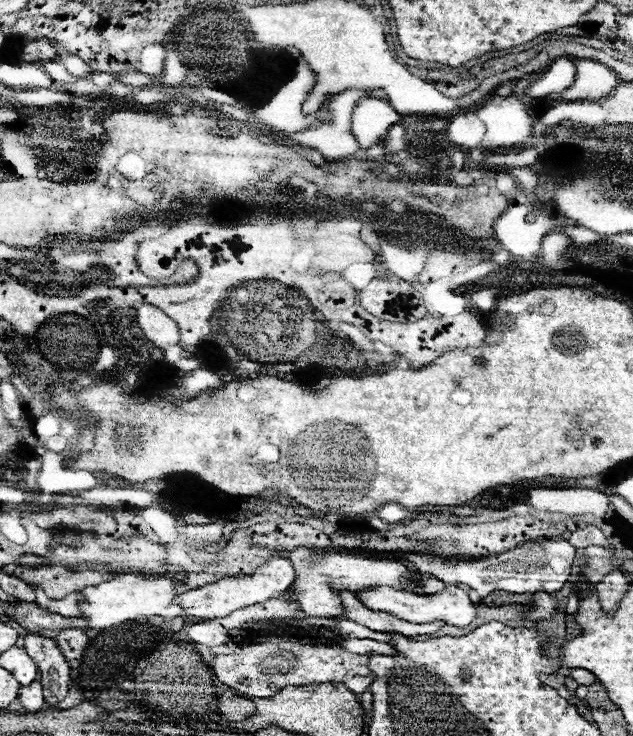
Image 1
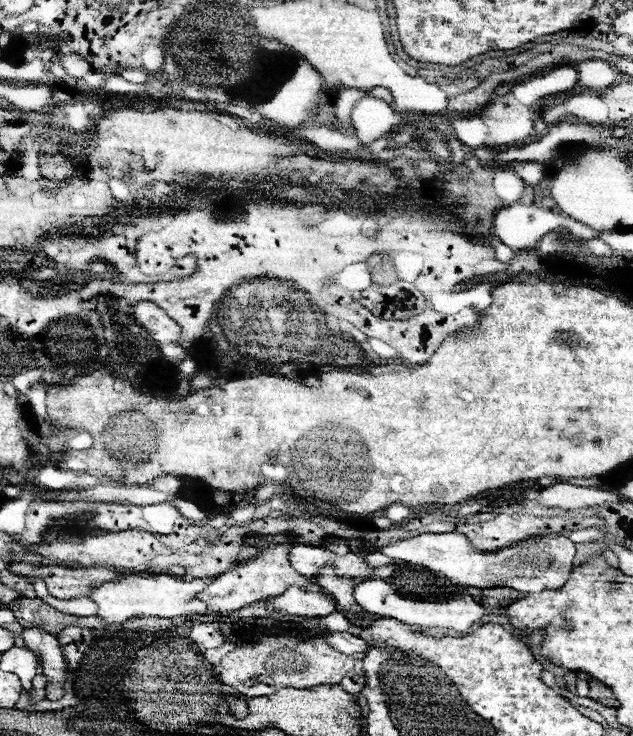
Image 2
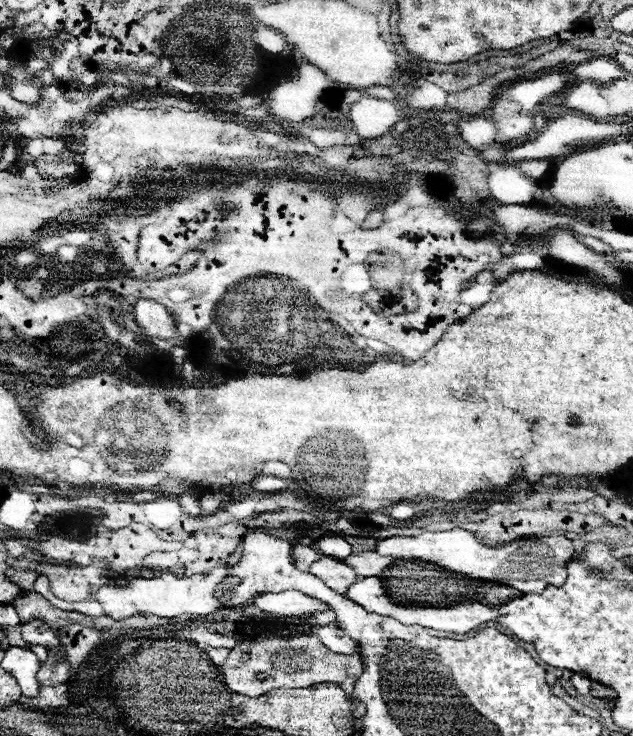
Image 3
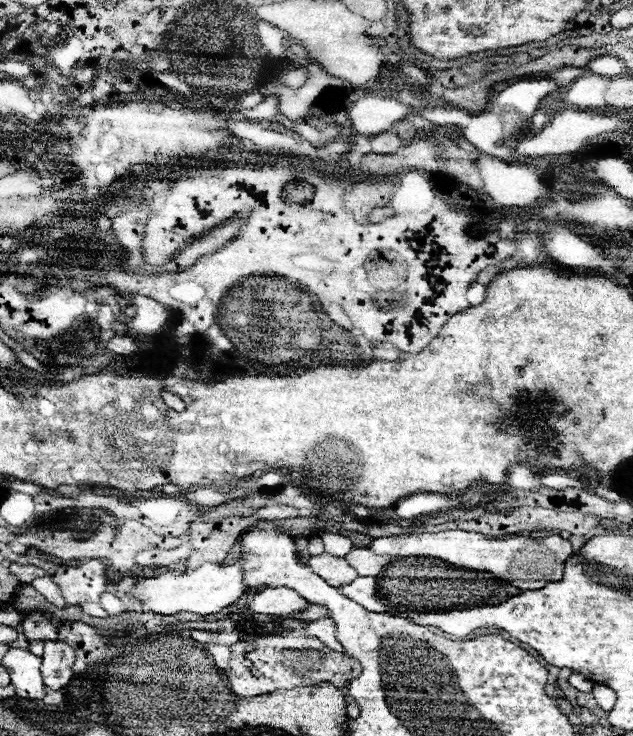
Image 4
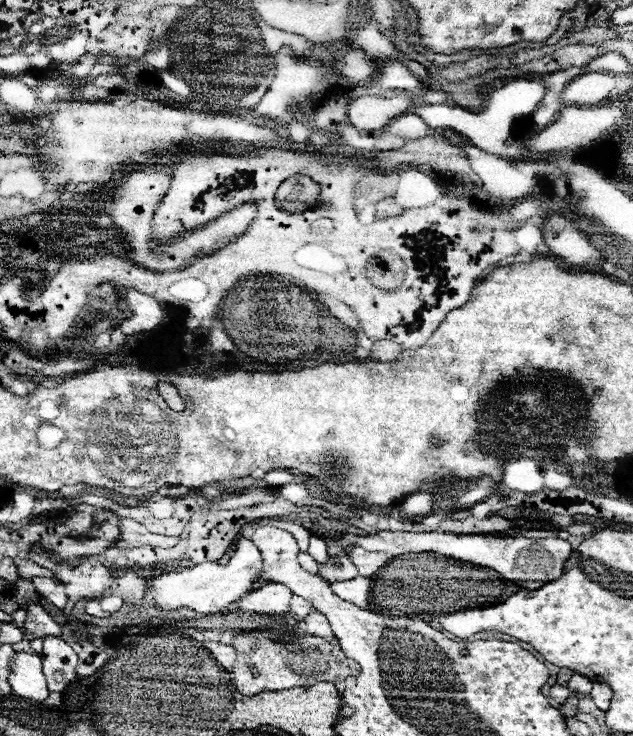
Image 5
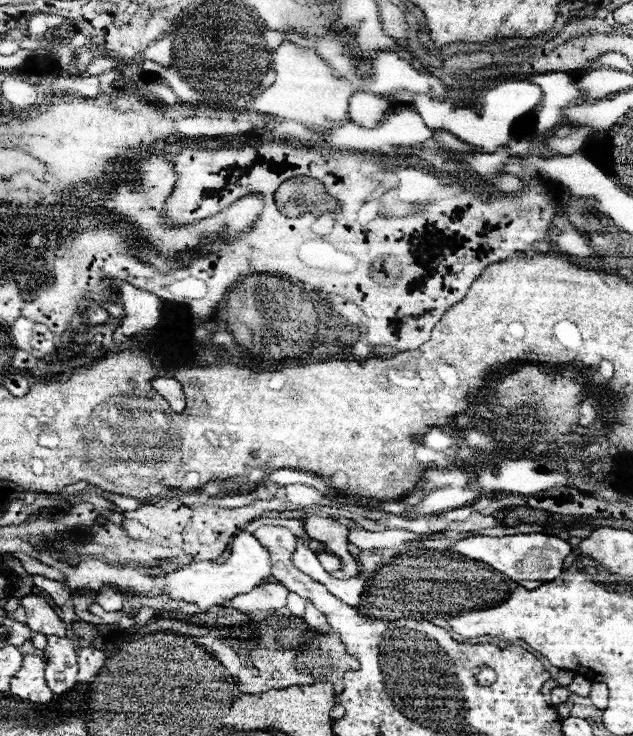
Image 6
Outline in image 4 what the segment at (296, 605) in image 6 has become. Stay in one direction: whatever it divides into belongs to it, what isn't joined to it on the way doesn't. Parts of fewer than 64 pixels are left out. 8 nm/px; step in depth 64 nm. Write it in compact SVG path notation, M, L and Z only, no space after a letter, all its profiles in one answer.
M308 606L308 608L304 608L304 610L300 610L300 614L296 614L296 618L298 620L304 620L304 622L308 622L308 620L316 620L316 618L322 618L322 616L326 616L328 612L324 610L324 608L320 608L320 606Z

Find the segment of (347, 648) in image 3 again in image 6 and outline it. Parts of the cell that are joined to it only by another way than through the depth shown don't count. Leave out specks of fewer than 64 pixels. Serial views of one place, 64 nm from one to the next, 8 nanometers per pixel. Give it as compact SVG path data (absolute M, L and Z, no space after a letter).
M308 600L306 602L306 614L304 614L304 620L306 624L312 628L312 630L318 630L318 632L328 632L328 622L326 622L326 616L316 610L316 606Z

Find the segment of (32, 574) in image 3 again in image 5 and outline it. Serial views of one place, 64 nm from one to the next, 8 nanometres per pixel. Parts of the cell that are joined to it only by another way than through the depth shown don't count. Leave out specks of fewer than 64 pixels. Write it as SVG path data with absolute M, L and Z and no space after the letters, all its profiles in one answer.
M14 558L14 564L16 564L16 568L18 568L18 574L22 576L22 578L34 578L34 576L46 576L46 578L56 578L56 574L52 572L52 570L48 570L48 568L42 568L42 566L38 566L36 562L32 562L32 560L22 560L22 558Z

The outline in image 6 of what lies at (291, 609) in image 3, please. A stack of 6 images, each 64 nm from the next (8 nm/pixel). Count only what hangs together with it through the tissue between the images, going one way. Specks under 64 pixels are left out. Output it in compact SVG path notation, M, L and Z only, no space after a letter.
M262 584L254 588L248 594L234 596L230 600L230 606L250 614L250 612L276 612L286 606L286 596L288 590L284 586L272 586L272 584Z

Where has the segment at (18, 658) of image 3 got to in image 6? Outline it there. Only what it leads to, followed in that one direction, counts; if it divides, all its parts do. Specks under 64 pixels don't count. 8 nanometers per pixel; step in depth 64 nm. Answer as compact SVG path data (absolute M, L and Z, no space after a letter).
M26 654L20 672L16 672L16 676L12 676L10 680L10 692L22 700L40 702L40 704L50 702L54 692L46 684L44 670L46 670L46 662L40 656Z

